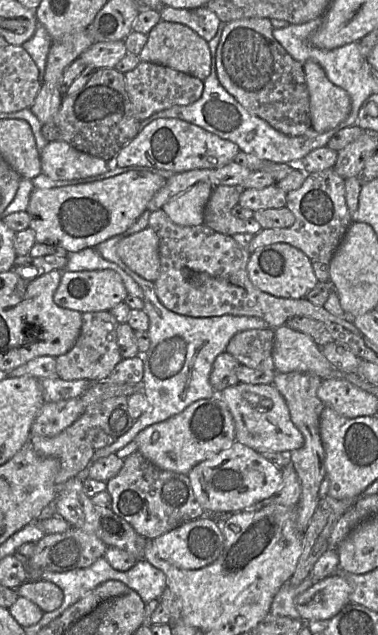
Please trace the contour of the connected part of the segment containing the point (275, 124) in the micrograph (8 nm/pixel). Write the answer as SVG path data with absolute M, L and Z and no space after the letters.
M244 18L224 25L217 45L215 68L225 90L247 111L265 120L277 131L297 137L311 128L310 97L302 64L296 61L274 38L274 27L268 18Z

